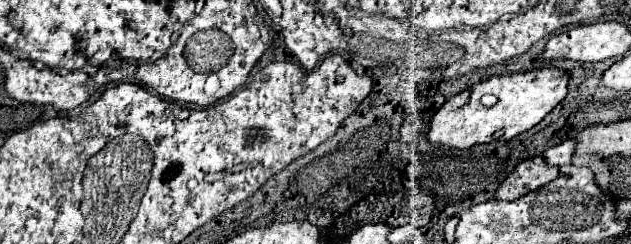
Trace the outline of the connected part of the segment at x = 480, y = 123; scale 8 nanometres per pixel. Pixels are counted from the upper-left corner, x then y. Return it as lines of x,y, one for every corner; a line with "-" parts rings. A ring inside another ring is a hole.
554,67
534,69
526,73
512,73
504,77
490,77
448,99
432,115
426,139
432,145
450,149
470,149
472,145
480,143
510,141
522,131
528,131
530,127
538,125
566,97
568,93
566,87
568,87
568,73
-
486,93
492,93
496,97
496,103
492,107
480,105
480,97

